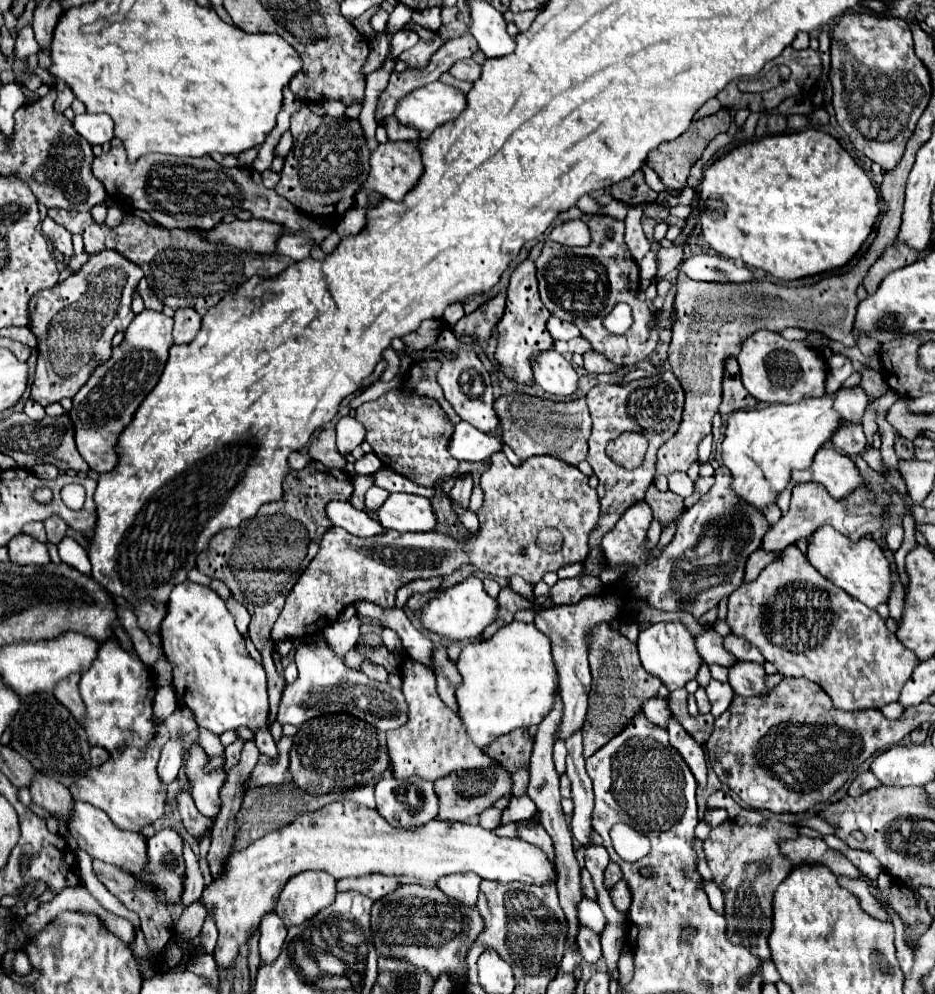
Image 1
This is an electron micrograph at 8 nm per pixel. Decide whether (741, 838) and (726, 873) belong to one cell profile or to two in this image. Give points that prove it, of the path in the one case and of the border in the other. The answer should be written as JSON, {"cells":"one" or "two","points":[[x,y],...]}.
{"cells":"one","points":[[745,844],[727,867]]}

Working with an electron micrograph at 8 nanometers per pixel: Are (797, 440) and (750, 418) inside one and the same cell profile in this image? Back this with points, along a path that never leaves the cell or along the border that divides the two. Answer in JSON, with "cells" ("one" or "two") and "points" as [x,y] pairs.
{"cells":"one","points":[[789,436]]}

